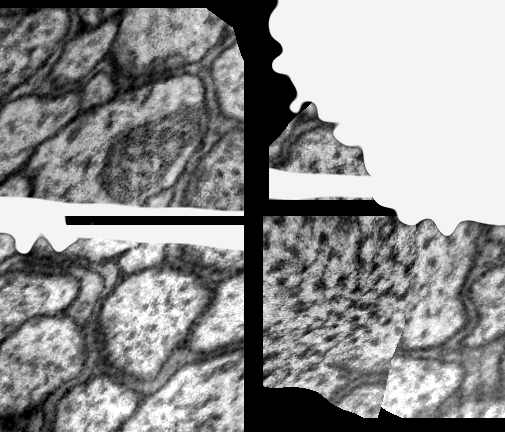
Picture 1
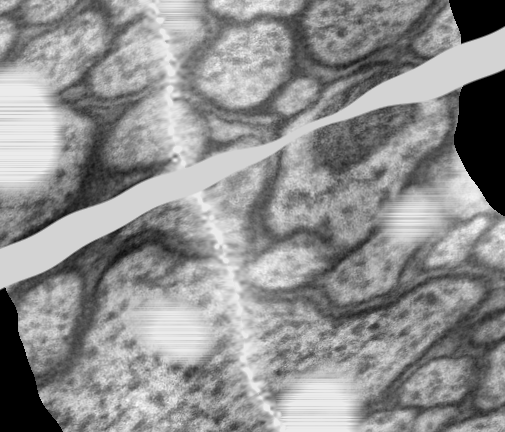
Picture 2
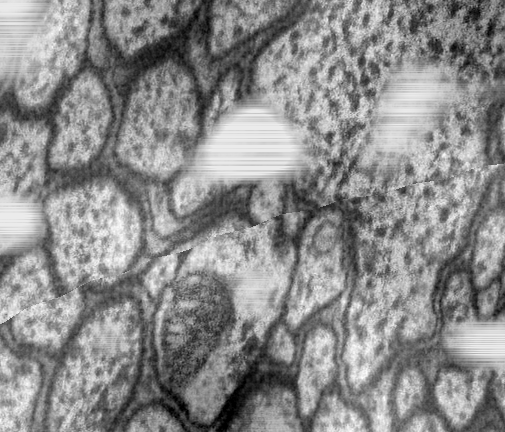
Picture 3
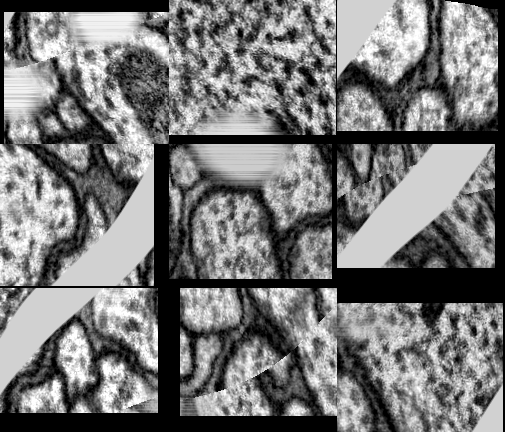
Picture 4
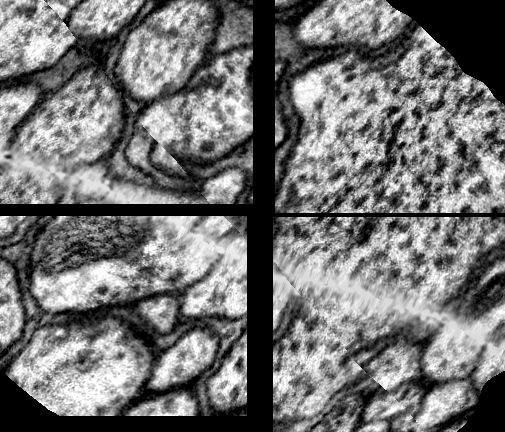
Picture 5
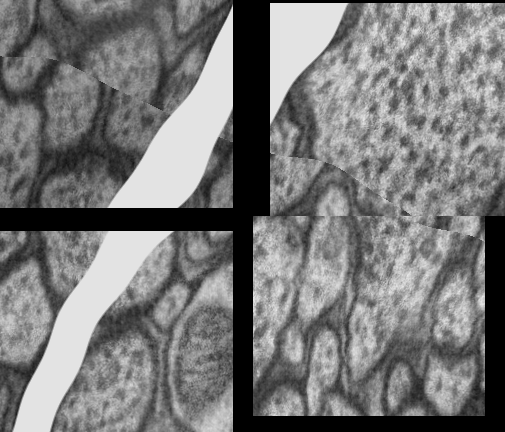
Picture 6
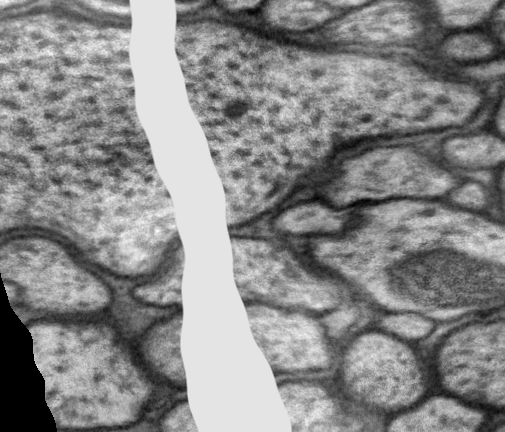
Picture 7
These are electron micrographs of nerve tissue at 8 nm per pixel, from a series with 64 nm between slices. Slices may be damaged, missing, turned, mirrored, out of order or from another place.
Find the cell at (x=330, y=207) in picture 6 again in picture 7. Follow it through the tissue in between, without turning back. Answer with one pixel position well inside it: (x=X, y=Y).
(x=311, y=216)

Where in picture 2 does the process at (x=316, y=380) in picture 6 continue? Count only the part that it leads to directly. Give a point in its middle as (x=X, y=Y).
(x=458, y=246)

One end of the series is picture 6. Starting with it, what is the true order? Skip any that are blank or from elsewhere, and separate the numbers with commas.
6, 3, 1, 5, 7, 4, 2

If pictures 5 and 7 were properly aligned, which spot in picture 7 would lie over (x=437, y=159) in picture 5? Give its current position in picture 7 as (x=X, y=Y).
(x=80, y=109)

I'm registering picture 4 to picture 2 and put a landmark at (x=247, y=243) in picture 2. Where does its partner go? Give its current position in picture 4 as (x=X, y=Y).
(x=99, y=335)

